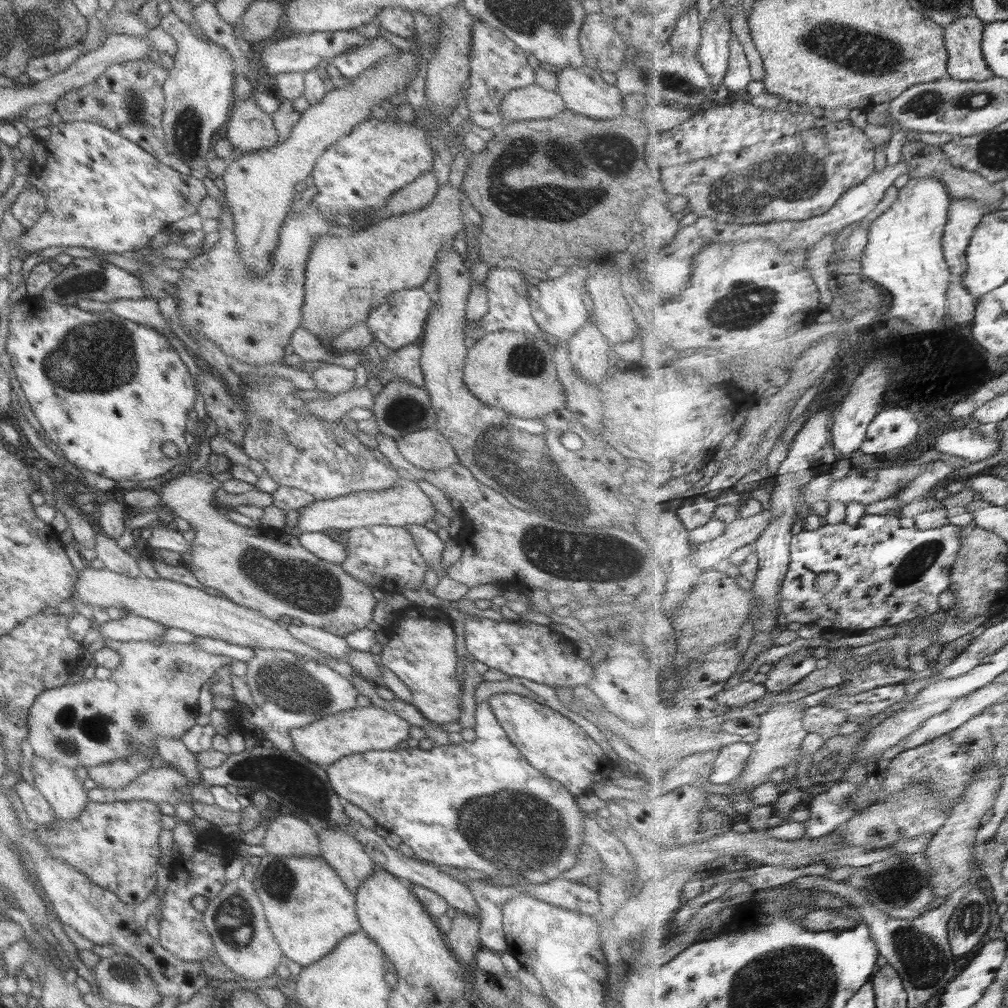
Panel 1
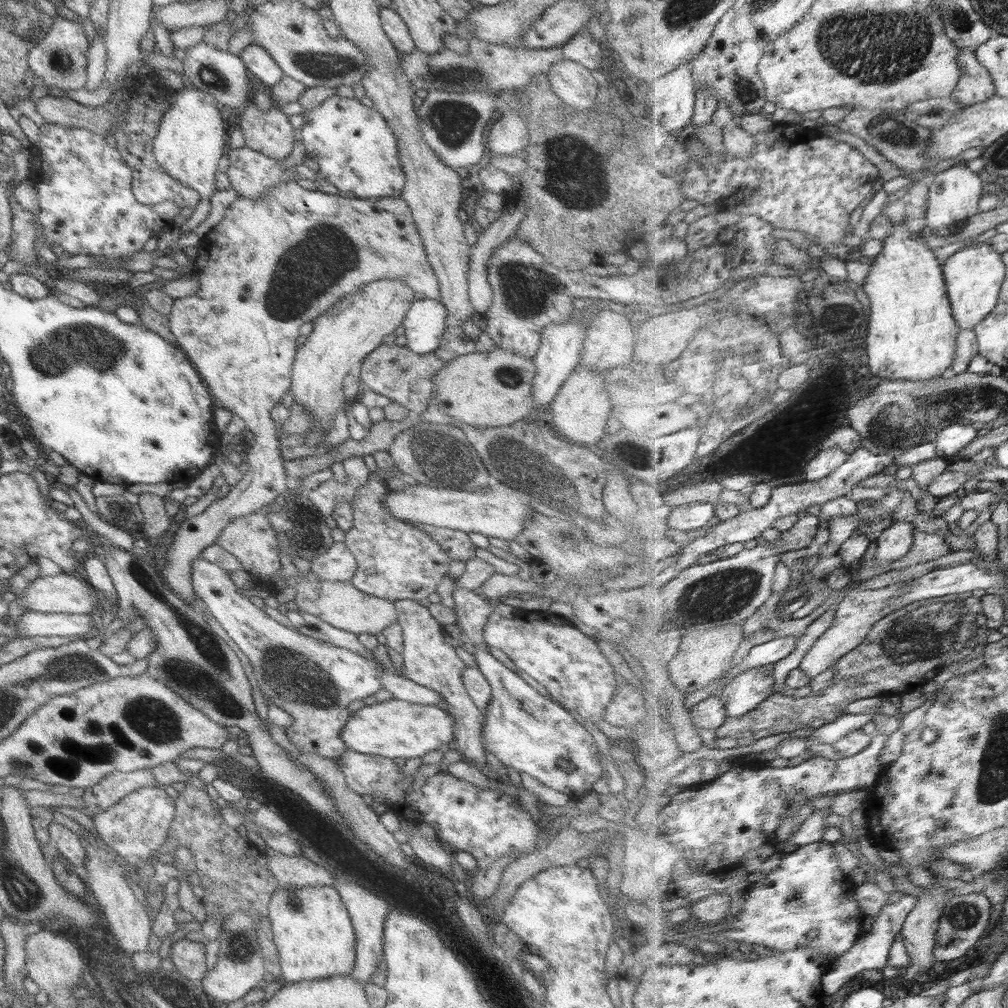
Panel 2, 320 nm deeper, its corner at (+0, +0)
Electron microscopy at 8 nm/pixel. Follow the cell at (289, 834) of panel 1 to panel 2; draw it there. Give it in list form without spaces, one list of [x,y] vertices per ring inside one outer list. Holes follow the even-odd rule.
[[[275,853],[269,857],[266,855],[266,863],[273,878],[278,882],[278,888],[303,888],[304,886],[333,886],[333,877],[324,867],[321,867],[302,855],[285,856]]]

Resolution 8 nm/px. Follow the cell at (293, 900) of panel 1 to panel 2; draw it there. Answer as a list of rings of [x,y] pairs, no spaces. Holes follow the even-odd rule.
[[[334,886],[276,888],[267,906],[272,941],[276,946],[280,966],[280,981],[284,984],[293,984],[302,980],[325,980],[350,974],[354,965],[355,937],[348,912]]]

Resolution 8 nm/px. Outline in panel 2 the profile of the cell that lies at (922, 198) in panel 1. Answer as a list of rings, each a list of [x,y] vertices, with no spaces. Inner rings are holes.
[[[896,225],[896,231],[891,233],[883,240],[883,249],[881,252],[873,259],[871,267],[869,268],[869,273],[865,278],[865,281],[860,285],[868,298],[870,299],[870,318],[868,322],[867,335],[866,335],[866,346],[867,346],[867,356],[869,368],[873,374],[877,376],[883,376],[883,378],[889,378],[892,381],[923,381],[931,380],[937,378],[938,376],[946,376],[951,374],[951,368],[954,364],[954,358],[956,357],[956,351],[958,350],[958,336],[960,333],[960,326],[955,321],[955,316],[953,315],[953,308],[950,303],[950,298],[947,294],[946,282],[944,279],[944,272],[933,248],[929,248],[924,241],[926,231],[917,232],[909,231],[903,227],[903,225]]]

